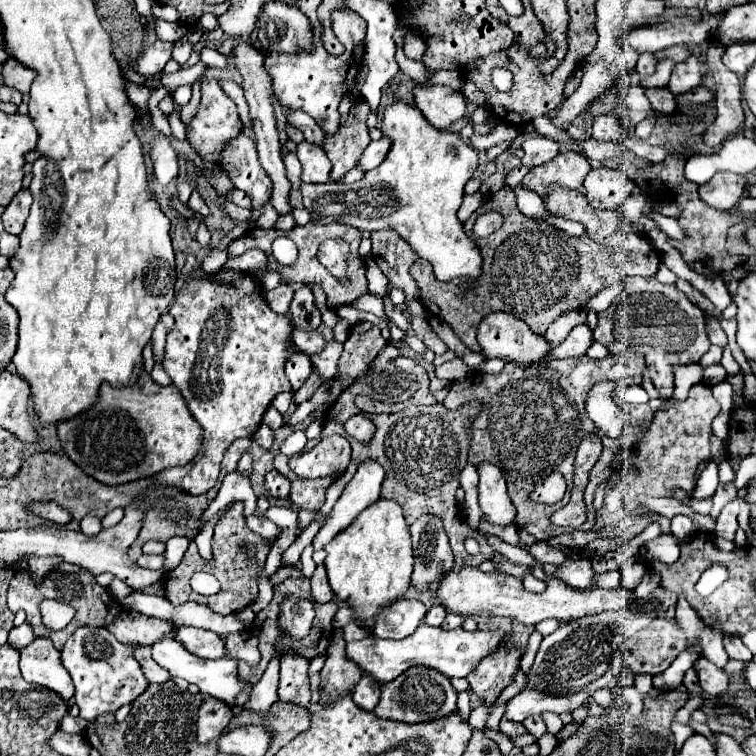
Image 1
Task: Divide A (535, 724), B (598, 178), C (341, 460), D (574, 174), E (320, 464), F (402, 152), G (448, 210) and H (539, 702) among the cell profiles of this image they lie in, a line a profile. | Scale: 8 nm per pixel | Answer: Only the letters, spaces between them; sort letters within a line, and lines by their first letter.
A
B
C E
D
F G
H

